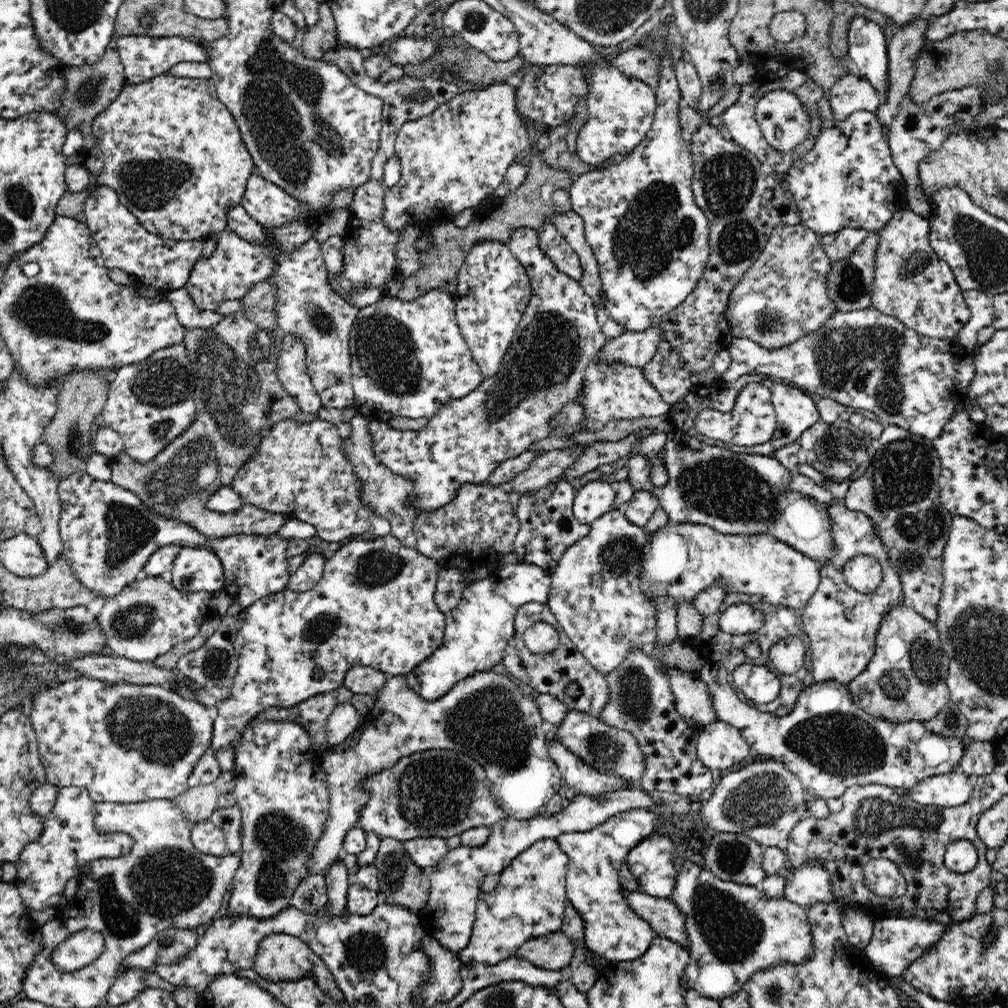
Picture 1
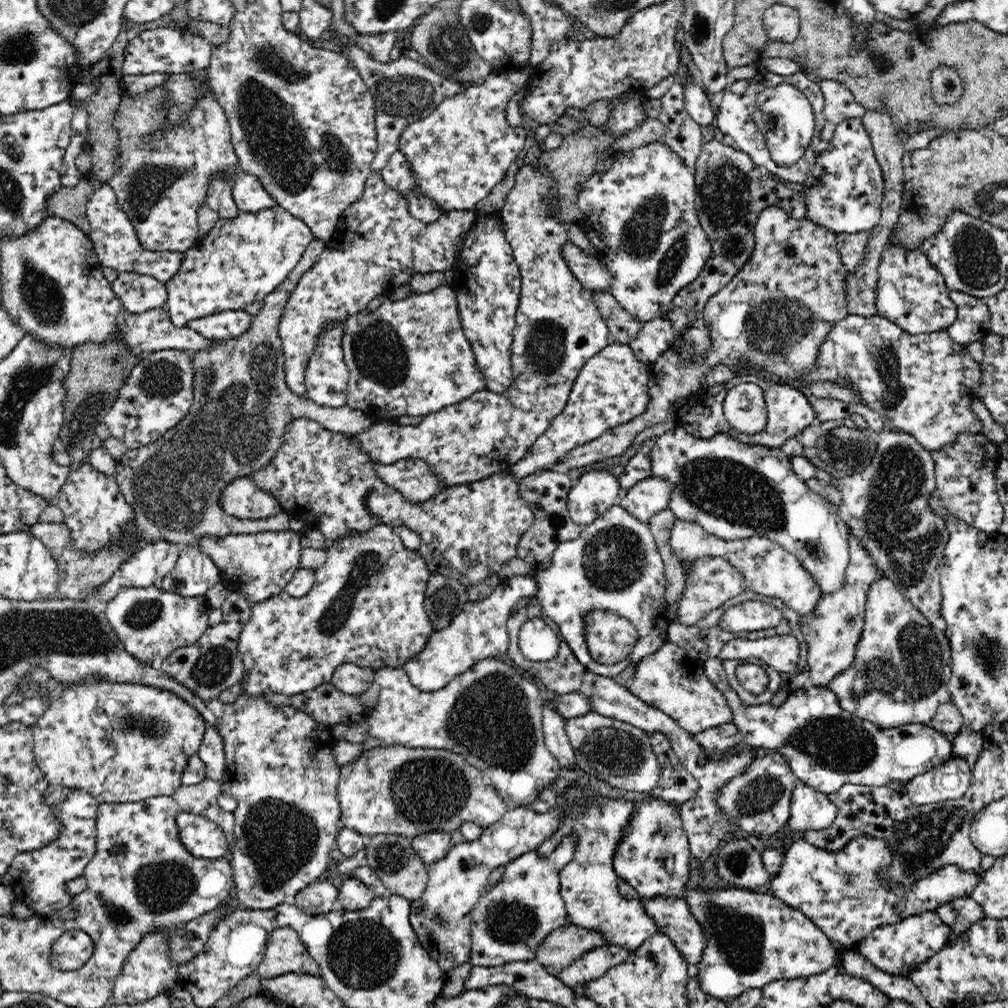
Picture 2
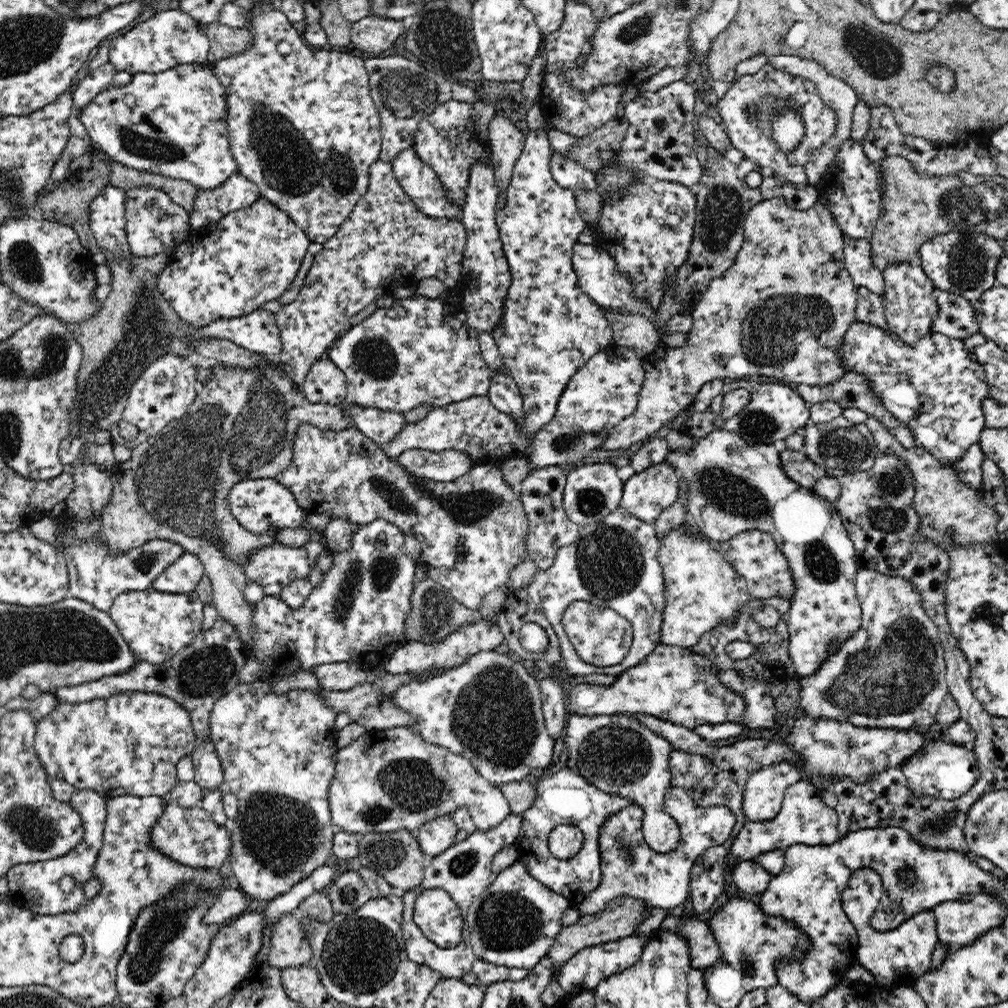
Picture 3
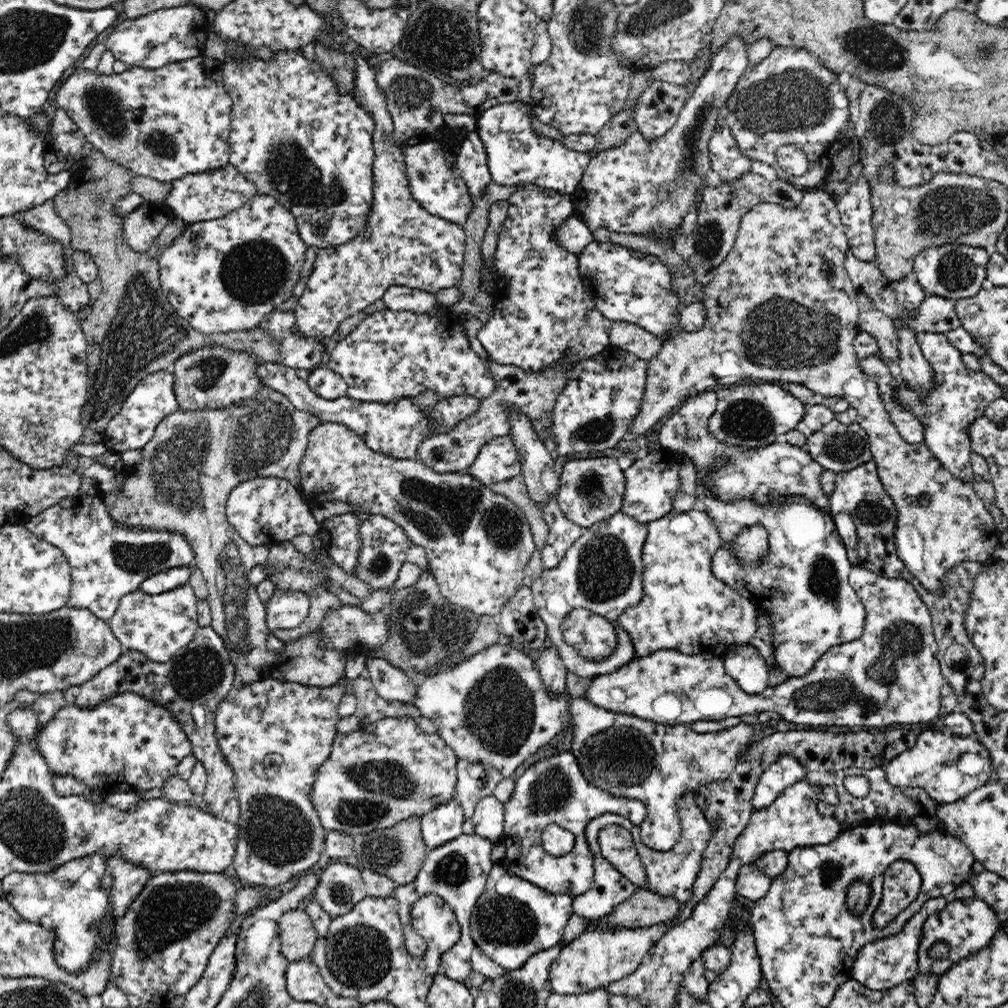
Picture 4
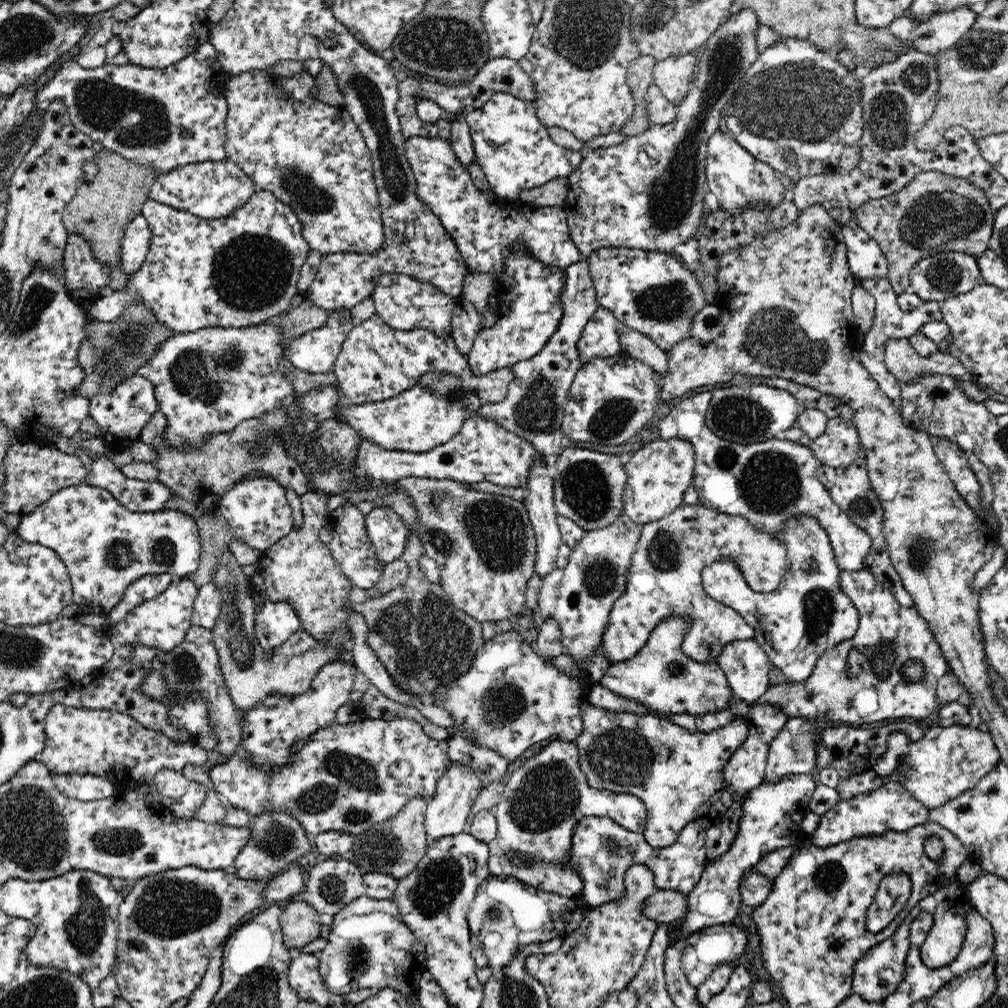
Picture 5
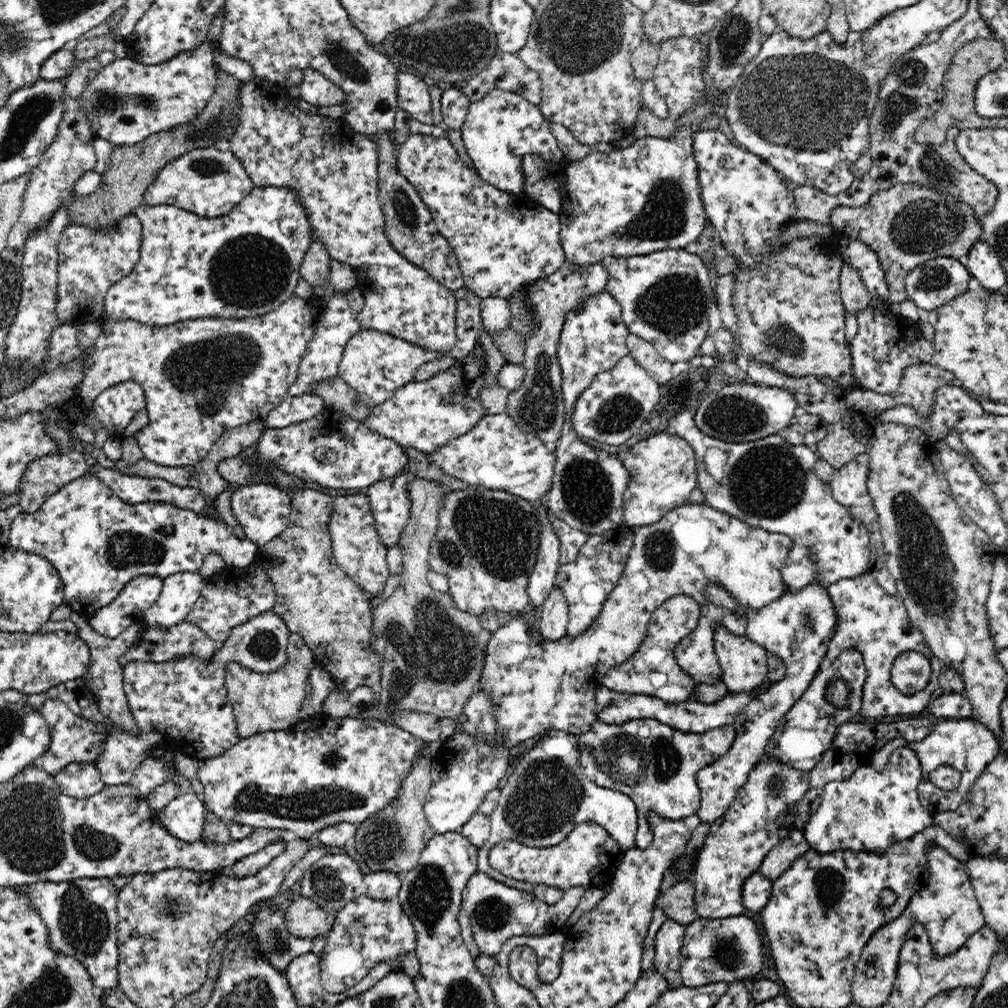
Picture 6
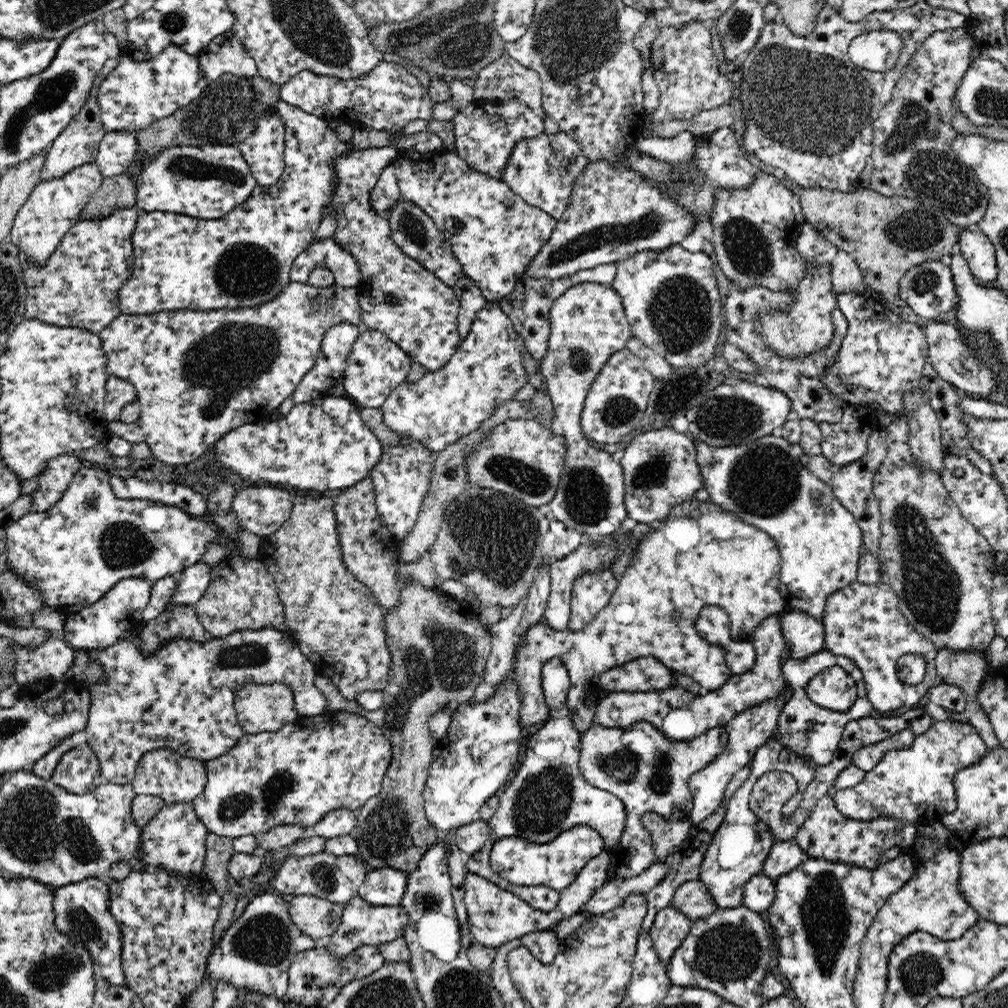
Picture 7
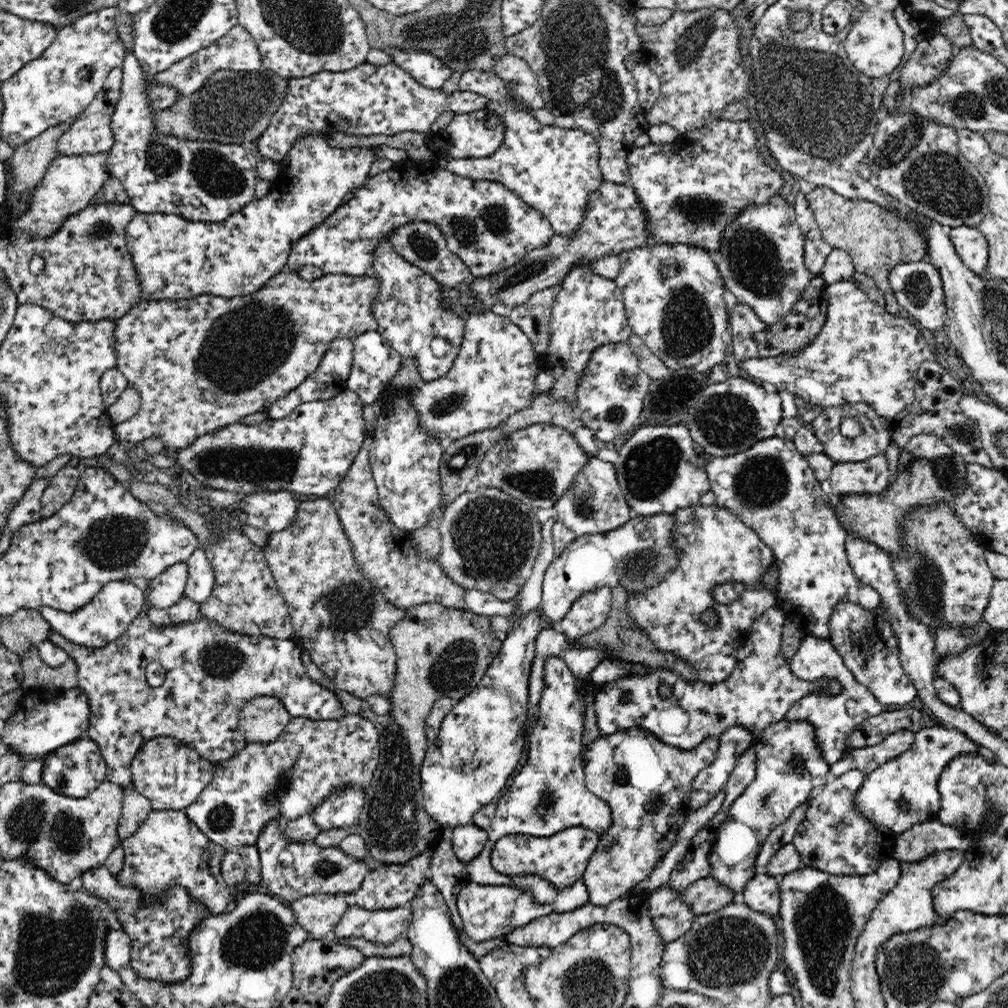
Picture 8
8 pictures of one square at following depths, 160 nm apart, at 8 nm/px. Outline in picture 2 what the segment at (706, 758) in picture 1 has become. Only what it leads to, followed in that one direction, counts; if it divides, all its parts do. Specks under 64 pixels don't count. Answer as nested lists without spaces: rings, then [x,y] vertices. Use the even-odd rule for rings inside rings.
[[[734,723],[707,728],[694,737],[705,750],[716,755],[724,755],[728,748],[743,740],[741,730]]]

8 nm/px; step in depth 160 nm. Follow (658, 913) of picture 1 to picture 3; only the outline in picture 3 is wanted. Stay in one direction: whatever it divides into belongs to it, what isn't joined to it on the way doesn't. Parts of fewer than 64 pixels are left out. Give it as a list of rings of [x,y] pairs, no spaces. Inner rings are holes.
[[[683,915],[677,934],[689,942],[691,965],[702,971],[712,968],[722,958],[722,951],[710,927],[701,918]]]

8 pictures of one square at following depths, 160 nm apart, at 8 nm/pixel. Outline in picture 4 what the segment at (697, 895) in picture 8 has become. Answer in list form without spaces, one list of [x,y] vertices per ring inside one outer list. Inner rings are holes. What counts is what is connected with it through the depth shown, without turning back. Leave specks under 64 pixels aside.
[[[637,889],[630,898],[601,918],[603,926],[648,928],[660,923],[674,922],[683,904],[672,896],[662,896],[648,889]]]

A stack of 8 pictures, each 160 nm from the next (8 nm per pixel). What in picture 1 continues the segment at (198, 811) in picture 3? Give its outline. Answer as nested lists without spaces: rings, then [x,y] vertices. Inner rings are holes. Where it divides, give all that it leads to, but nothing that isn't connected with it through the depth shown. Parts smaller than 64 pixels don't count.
[[[213,822],[190,823],[189,834],[195,849],[210,856],[224,856],[228,854],[224,833]]]

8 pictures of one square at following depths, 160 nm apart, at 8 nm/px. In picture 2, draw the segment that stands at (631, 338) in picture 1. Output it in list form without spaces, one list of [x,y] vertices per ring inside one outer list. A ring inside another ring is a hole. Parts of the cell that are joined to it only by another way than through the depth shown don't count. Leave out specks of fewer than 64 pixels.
[[[664,316],[645,322],[642,330],[629,342],[634,354],[644,363],[654,362],[664,351],[670,351],[674,327]]]

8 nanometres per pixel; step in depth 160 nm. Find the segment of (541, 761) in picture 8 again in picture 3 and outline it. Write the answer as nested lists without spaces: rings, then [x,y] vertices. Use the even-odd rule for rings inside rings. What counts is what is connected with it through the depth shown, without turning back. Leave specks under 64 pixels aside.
[[[567,766],[556,773],[540,775],[534,779],[534,802],[530,808],[520,812],[520,832],[514,842],[517,861],[526,867],[533,879],[550,888],[552,892],[565,896],[570,907],[576,907],[588,892],[592,892],[600,884],[602,878],[598,850],[600,824],[632,802],[626,797],[600,790]],[[558,825],[575,826],[583,832],[582,848],[566,860],[555,858],[548,851],[548,834]]]

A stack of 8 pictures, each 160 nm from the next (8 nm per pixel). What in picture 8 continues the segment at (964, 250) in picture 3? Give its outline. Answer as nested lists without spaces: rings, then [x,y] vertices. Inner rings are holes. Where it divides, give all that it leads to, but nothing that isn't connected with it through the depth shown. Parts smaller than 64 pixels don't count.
[[[923,259],[918,262],[897,264],[888,272],[888,282],[894,292],[901,310],[912,316],[912,320],[927,336],[946,325],[946,307],[944,304],[943,284],[940,273],[933,264]]]

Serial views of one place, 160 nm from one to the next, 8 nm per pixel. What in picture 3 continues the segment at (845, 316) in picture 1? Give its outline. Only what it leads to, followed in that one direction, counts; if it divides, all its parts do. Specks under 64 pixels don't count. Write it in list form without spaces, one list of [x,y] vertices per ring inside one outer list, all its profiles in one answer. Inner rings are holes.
[[[856,321],[846,331],[840,349],[845,369],[861,372],[871,382],[871,389],[879,396],[881,403],[910,428],[915,444],[925,448],[944,466],[957,463],[968,448],[978,442],[980,432],[985,427],[981,404],[989,397],[990,389],[982,365],[968,359],[969,352],[964,341],[931,330],[910,346],[890,330],[884,331],[874,324]]]

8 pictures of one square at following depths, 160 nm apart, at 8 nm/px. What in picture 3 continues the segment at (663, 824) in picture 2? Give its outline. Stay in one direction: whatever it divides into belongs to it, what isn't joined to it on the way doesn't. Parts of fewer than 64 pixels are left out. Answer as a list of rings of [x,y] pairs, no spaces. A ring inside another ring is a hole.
[[[670,787],[665,794],[665,811],[675,819],[681,830],[678,848],[668,853],[657,853],[644,841],[641,831],[644,809],[632,802],[626,808],[610,815],[598,828],[598,850],[601,860],[600,884],[588,892],[575,909],[580,916],[602,912],[609,902],[618,897],[632,897],[647,902],[650,907],[671,910],[687,903],[691,893],[691,870],[695,860],[707,848],[727,840],[735,824],[735,814],[726,807],[703,807],[693,799],[694,791]],[[622,846],[629,848],[626,855]]]

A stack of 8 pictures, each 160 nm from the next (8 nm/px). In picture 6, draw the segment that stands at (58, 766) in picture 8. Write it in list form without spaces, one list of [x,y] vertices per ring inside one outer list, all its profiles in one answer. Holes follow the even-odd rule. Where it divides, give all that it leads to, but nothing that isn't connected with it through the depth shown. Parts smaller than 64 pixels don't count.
[[[94,763],[68,764],[62,771],[58,771],[54,778],[64,795],[78,799],[98,794],[105,784]]]

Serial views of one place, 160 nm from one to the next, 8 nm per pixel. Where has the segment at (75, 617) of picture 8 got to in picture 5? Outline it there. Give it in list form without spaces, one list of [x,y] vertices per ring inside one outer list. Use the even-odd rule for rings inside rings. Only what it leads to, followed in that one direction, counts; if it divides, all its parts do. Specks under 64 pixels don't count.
[[[162,573],[142,576],[142,578],[129,584],[129,587],[122,594],[122,598],[118,600],[118,604],[114,604],[114,608],[111,608],[107,614],[110,628],[116,624],[122,624],[126,620],[126,616],[133,611],[133,608],[139,607],[142,603],[162,594],[170,582],[172,582],[172,575]]]

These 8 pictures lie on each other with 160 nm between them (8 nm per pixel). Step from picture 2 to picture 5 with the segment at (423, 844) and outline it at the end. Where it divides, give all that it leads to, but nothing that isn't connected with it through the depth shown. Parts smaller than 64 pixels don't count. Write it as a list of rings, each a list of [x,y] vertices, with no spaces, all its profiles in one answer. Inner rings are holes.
[[[451,760],[449,762],[446,771],[437,780],[436,790],[429,798],[425,810],[425,831],[431,840],[464,833],[474,801],[484,788],[485,780],[478,771],[474,771],[468,765],[451,762]]]

